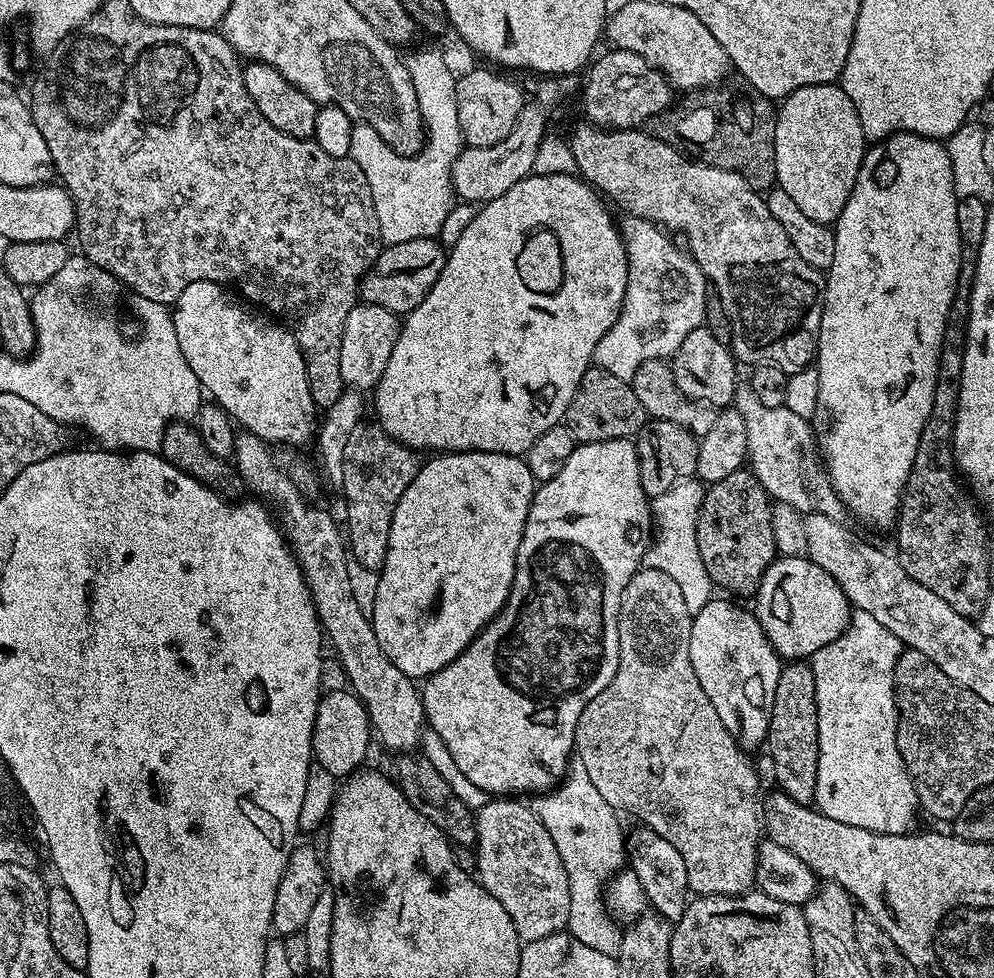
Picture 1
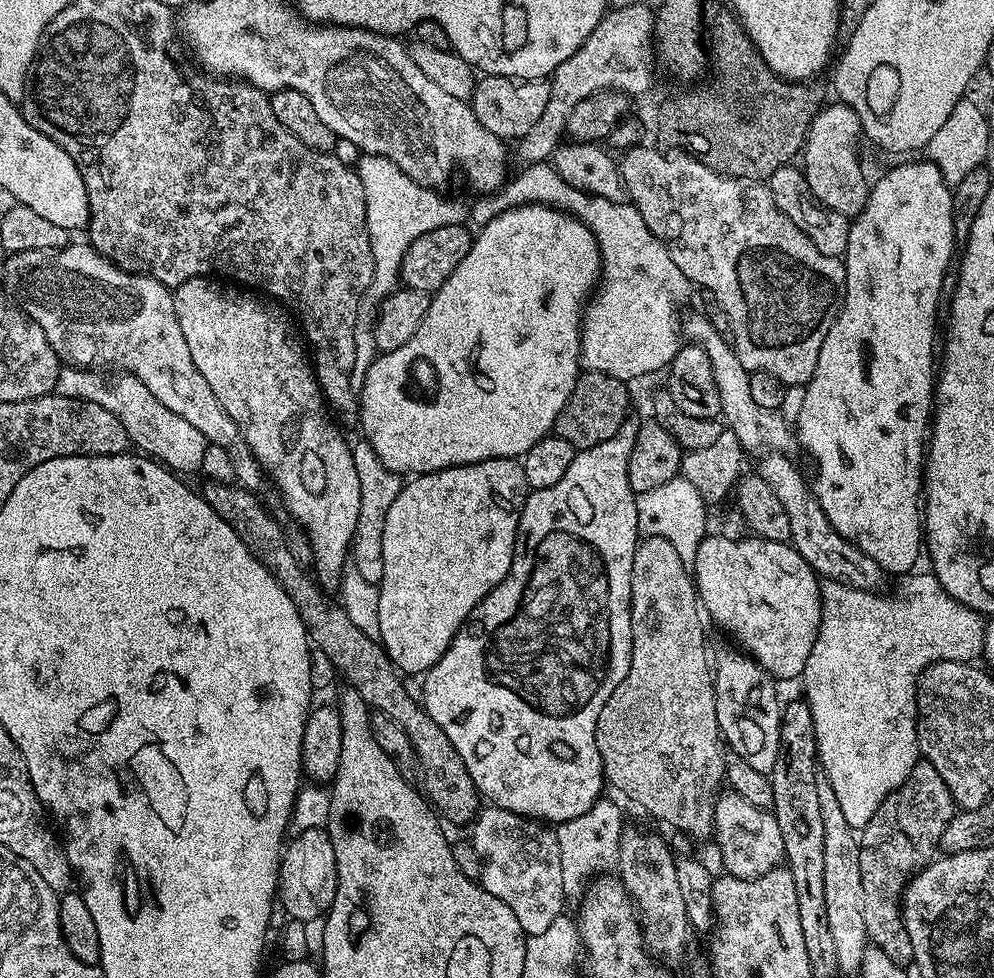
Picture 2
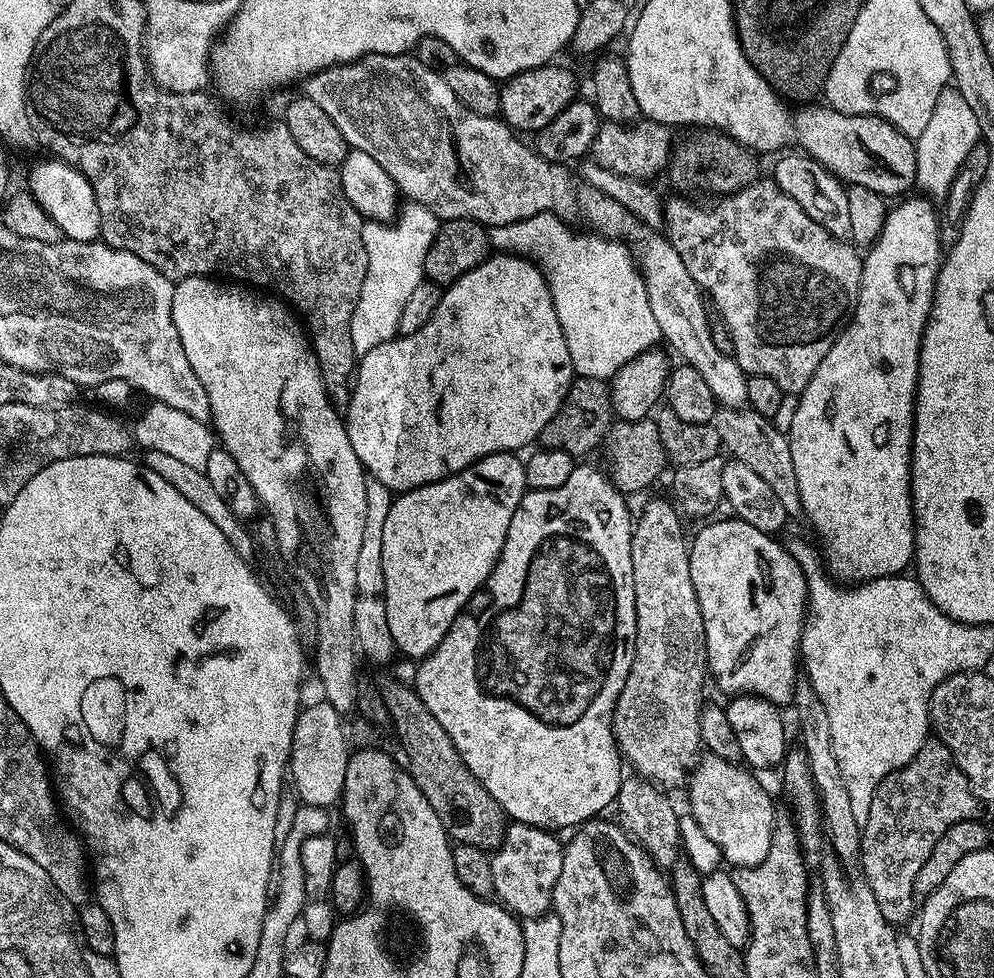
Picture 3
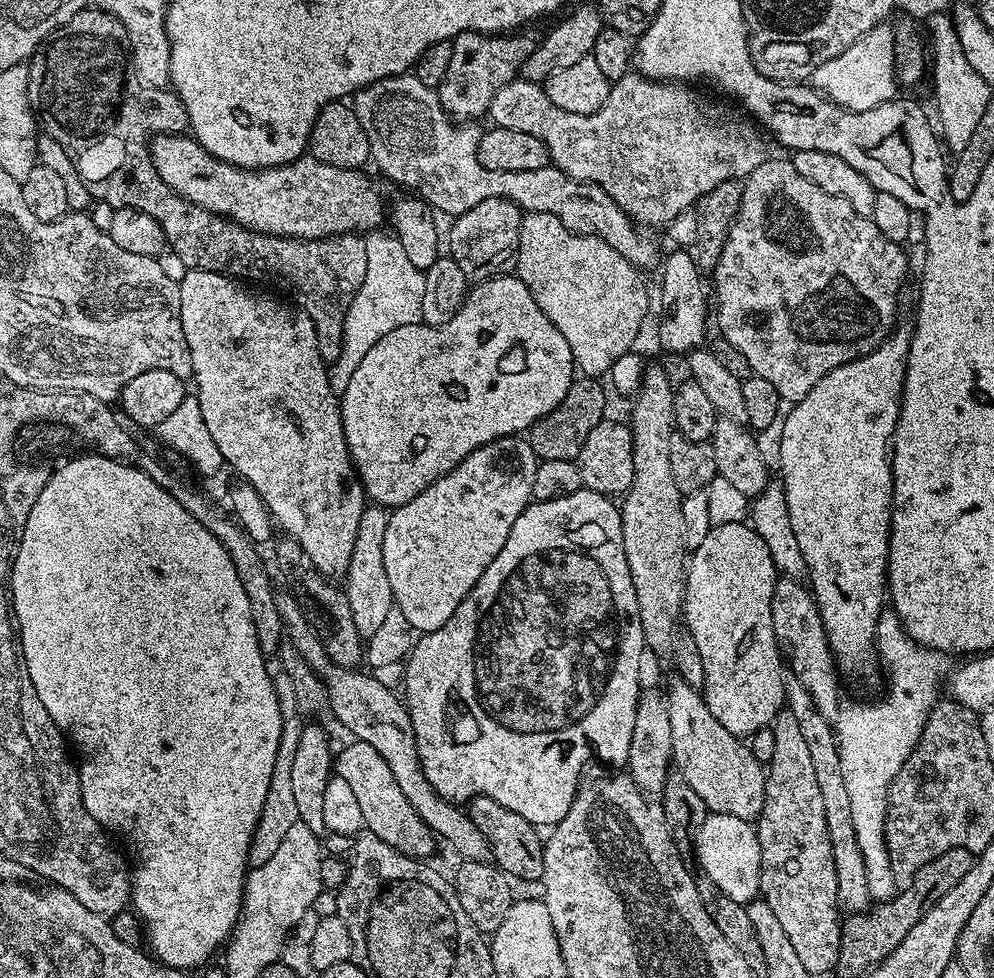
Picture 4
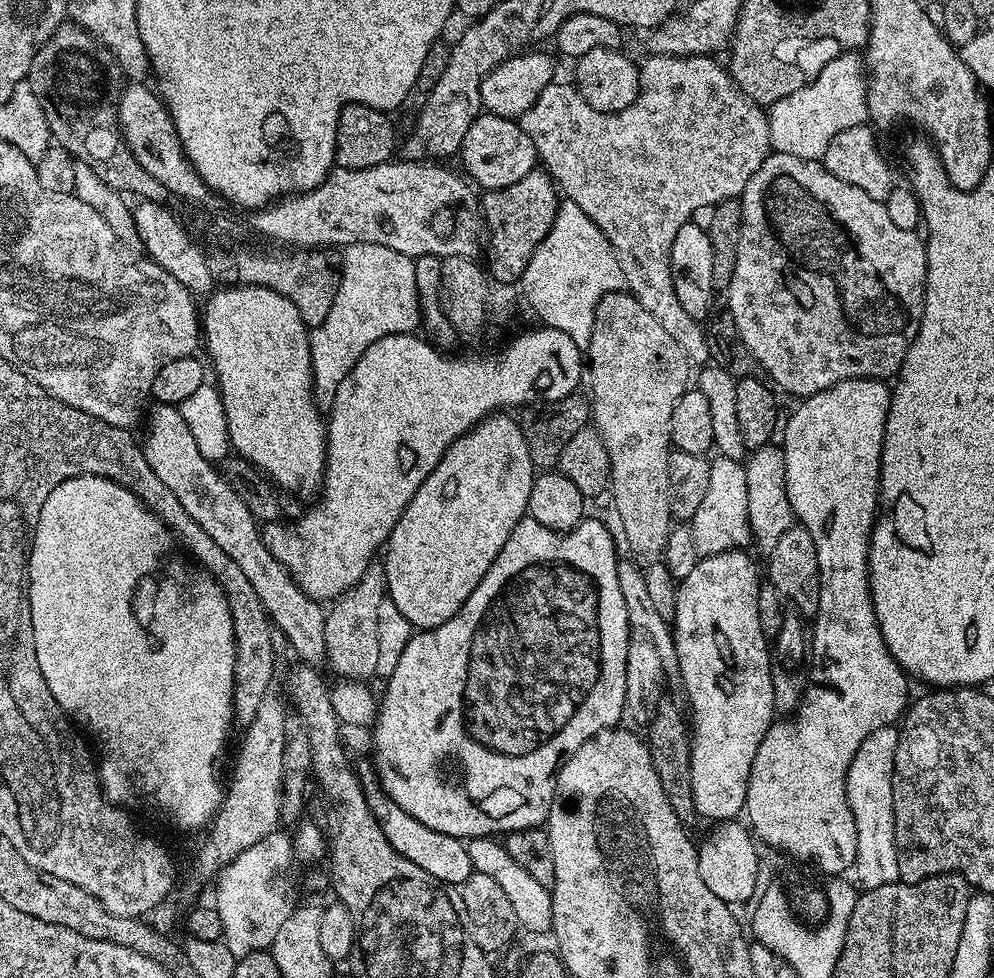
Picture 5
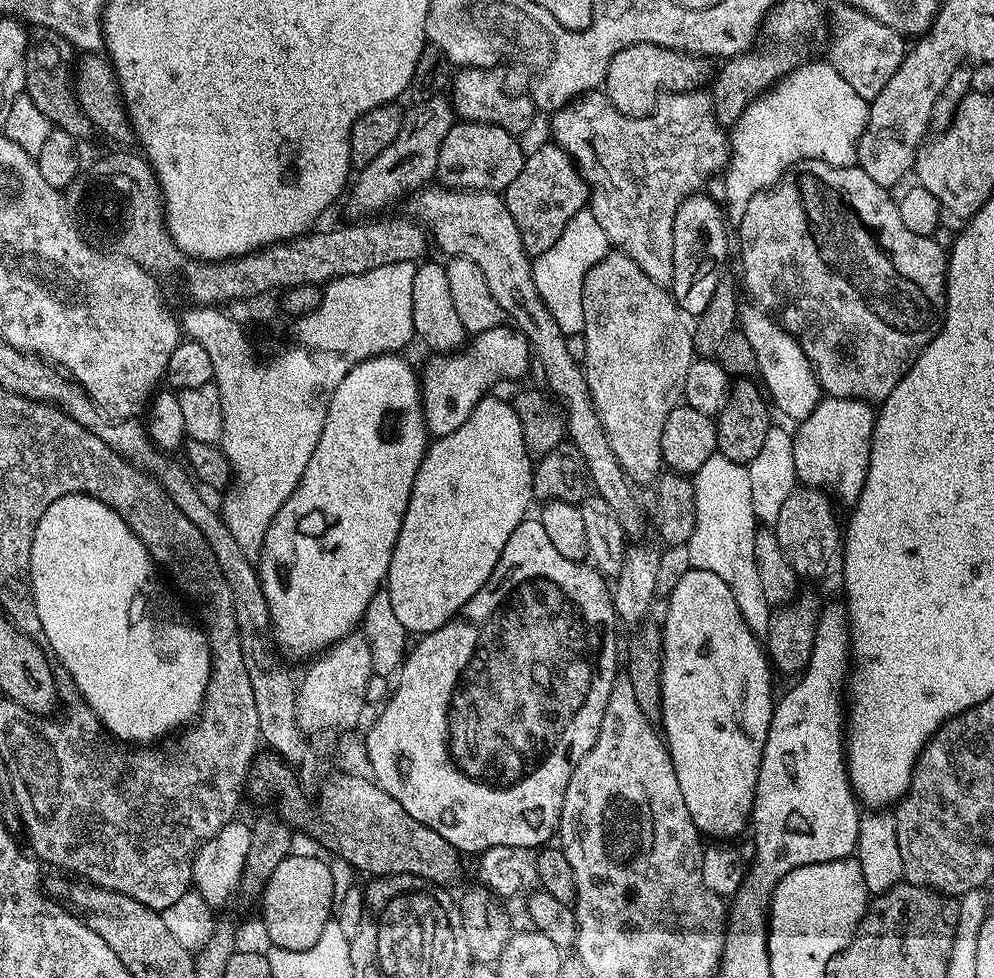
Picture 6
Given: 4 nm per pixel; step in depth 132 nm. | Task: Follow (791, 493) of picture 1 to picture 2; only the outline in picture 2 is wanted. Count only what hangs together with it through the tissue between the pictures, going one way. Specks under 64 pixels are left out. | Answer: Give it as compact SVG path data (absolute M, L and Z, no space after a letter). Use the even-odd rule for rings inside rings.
M700 310L690 313L685 320L683 317L682 336L687 343L697 344L706 352L706 358L710 358L710 367L714 370L714 382L718 382L718 398L722 398L720 416L727 431L736 435L738 442L744 447L745 453L795 453L798 441L793 429L783 420L779 411L762 410L762 406L754 403L754 397L750 395L749 372L746 370L746 366L742 366L742 362L738 362L738 354L732 347L729 337L725 333L719 332Z

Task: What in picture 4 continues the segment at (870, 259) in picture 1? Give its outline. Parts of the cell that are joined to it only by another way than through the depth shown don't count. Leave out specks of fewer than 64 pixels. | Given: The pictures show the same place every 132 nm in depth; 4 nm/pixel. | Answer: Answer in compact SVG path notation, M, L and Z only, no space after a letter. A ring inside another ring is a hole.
M903 326L897 327L878 345L875 350L865 356L859 356L856 360L846 362L822 382L806 394L806 398L795 401L790 416L786 419L786 426L782 433L781 466L778 471L779 479L784 486L786 494L786 506L790 510L790 526L794 526L794 538L798 538L798 550L802 550L802 558L806 569L807 579L812 579L810 591L813 599L816 600L817 608L822 618L822 626L825 627L825 637L828 645L835 657L841 673L861 672L862 675L868 675L878 666L878 653L876 651L876 631L880 621L880 613L886 608L886 589L888 587L888 543L892 533L892 466L890 463L890 445L892 435L896 433L896 423L900 413L900 399L904 393L904 375L908 365L908 347L912 341L909 329Z

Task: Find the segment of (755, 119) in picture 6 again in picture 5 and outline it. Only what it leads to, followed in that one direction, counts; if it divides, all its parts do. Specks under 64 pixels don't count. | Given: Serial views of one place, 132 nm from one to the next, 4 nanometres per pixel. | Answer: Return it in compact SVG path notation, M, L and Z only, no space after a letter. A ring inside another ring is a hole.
M856 52L842 53L838 58L834 58L834 62L830 62L820 71L814 82L810 82L802 90L794 90L794 94L774 102L767 109L771 151L794 154L794 158L802 158L803 160L820 160L834 134L838 134L842 130L856 128L868 120L867 93L868 86L863 59Z

